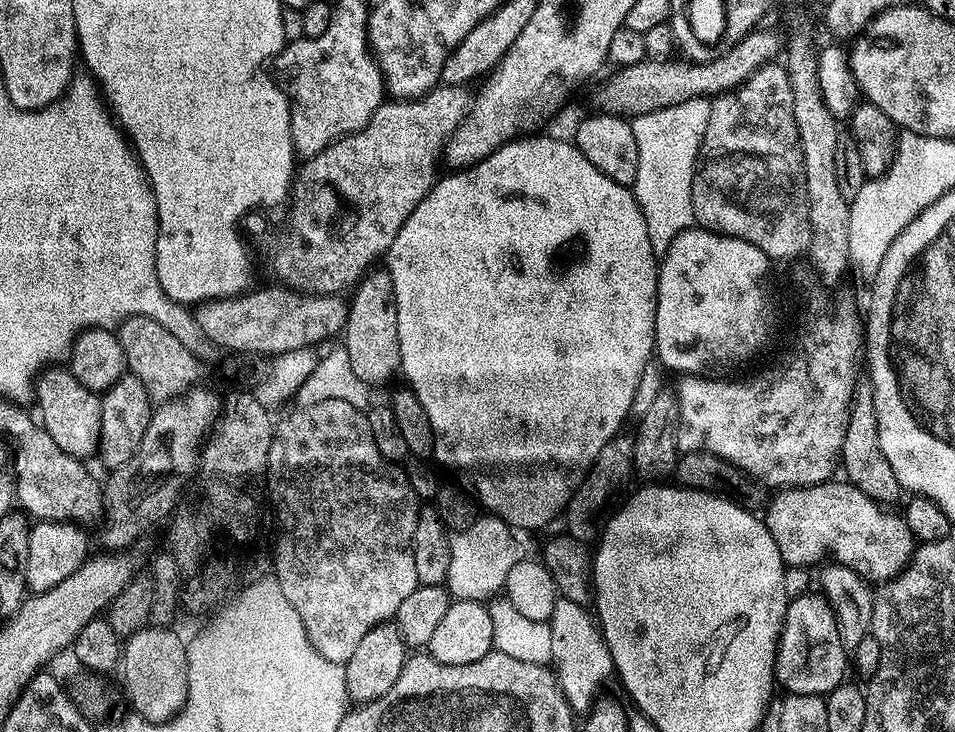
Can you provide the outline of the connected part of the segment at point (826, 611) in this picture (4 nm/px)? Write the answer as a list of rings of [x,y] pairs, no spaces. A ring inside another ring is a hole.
[[[801,594],[791,597],[784,615],[784,625],[780,631],[780,640],[776,644],[776,667],[774,680],[788,694],[814,694],[827,696],[839,684],[845,683],[844,671],[850,668],[850,658],[844,654],[846,645],[836,625],[836,616],[832,613],[823,595]]]

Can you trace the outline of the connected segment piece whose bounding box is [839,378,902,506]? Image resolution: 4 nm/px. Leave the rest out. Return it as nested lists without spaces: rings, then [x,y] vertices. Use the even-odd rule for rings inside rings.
[[[857,379],[852,389],[852,409],[848,411],[848,425],[846,426],[846,438],[842,442],[839,454],[842,470],[846,475],[847,483],[852,484],[862,494],[876,500],[885,506],[892,506],[896,499],[902,495],[902,489],[898,482],[898,474],[894,474],[886,454],[882,454],[882,442],[878,436],[878,414],[874,406],[874,390],[871,379]]]

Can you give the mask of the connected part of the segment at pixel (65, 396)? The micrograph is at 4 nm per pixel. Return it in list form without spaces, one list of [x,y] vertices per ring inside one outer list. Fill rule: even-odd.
[[[48,366],[35,377],[34,400],[40,403],[39,423],[62,446],[66,454],[77,458],[88,458],[99,447],[100,437],[100,396],[86,390],[78,378],[64,366]]]

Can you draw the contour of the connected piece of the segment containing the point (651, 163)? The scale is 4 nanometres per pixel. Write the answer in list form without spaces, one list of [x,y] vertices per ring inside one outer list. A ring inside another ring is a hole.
[[[703,96],[646,112],[631,121],[634,138],[638,138],[638,178],[634,195],[646,218],[646,234],[650,234],[650,246],[654,246],[657,258],[664,257],[678,234],[693,227],[692,179],[711,109],[712,100]]]

